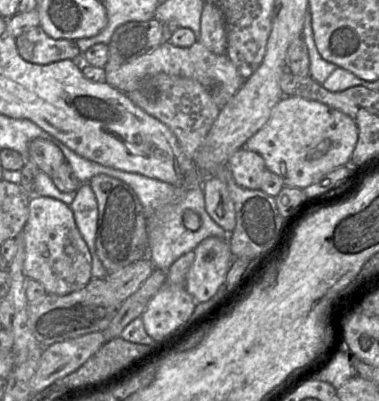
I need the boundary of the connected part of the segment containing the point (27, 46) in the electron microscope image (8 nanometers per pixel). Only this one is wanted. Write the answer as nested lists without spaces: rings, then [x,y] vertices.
[[[40,25],[16,37],[16,45],[24,60],[39,65],[66,59],[80,60],[83,55],[76,40],[54,39]]]

